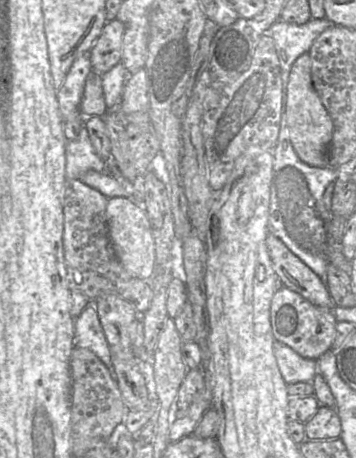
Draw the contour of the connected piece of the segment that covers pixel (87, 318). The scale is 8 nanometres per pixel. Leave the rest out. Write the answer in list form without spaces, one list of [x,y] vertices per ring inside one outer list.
[[[94,301],[74,320],[74,345],[92,351],[108,368],[110,375],[116,380],[109,344],[100,323]]]

